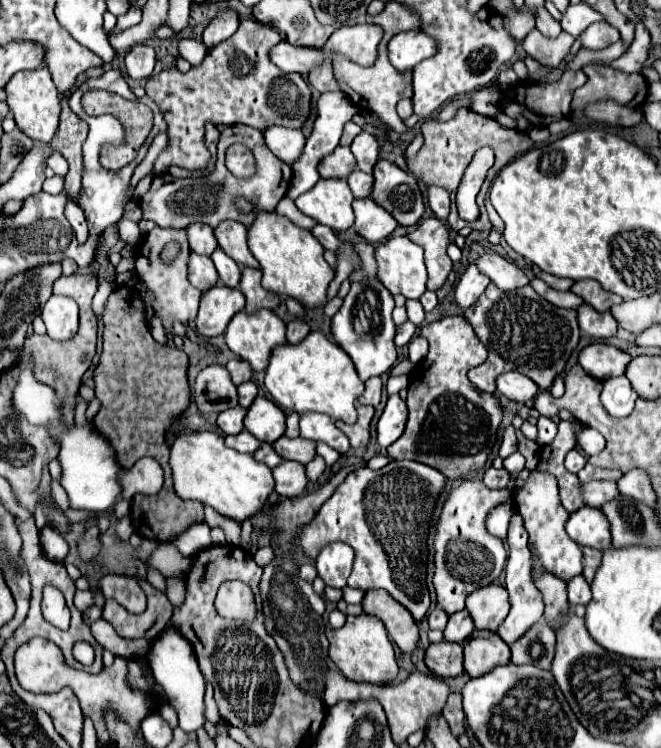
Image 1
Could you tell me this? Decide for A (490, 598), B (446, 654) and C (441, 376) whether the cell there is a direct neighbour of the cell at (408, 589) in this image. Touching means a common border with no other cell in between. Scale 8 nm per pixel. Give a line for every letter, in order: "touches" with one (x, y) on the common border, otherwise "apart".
A: apart
B: apart
C: touches (423, 463)

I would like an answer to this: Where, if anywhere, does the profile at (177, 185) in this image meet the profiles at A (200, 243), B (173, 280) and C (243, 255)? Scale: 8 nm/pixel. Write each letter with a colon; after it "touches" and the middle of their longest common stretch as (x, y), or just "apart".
A: touches (200, 222)
B: touches (169, 227)
C: touches (231, 220)

